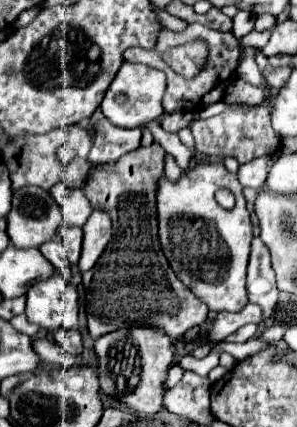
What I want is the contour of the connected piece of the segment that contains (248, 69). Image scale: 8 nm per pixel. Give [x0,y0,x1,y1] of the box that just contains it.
[238,49,266,87]

